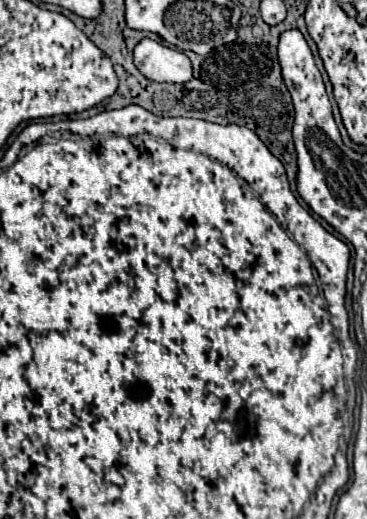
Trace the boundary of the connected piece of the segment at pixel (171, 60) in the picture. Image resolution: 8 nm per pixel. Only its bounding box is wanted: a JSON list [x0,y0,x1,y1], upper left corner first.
[135,38,191,84]

